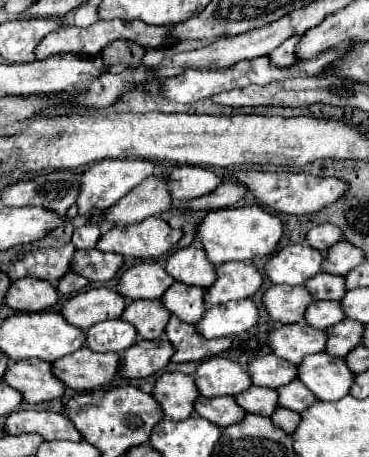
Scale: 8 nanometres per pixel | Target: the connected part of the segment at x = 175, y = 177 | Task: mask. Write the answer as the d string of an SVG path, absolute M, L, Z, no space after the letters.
M176 166L176 168L170 168L166 174L172 176L170 192L176 202L206 196L224 182L222 176L200 166Z

